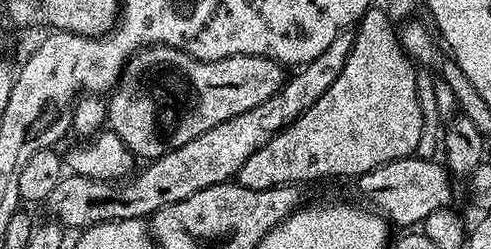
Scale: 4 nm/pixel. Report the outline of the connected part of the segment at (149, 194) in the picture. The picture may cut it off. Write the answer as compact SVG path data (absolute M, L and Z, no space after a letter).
M352 29L343 31L323 54L302 65L296 71L298 74L292 79L290 77L284 83L281 92L273 98L259 103L244 114L218 123L205 134L193 138L193 142L166 152L146 163L143 170L138 169L129 177L114 182L91 179L75 173L64 175L56 189L44 200L43 208L64 227L82 230L102 221L114 223L144 219L171 203L187 199L201 189L234 179L252 153L267 145L285 125L294 122L300 114L317 102L317 98L325 94L325 90L337 80L337 76L344 69L354 41L355 34Z

